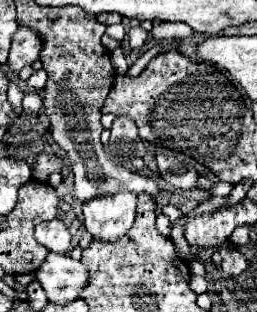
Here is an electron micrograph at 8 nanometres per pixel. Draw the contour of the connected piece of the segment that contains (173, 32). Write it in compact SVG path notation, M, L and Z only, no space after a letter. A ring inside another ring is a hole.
M161 22L161 24L155 24L153 30L151 30L151 36L155 40L173 40L173 38L191 38L193 36L193 30L187 26L187 24L175 24L175 22Z

